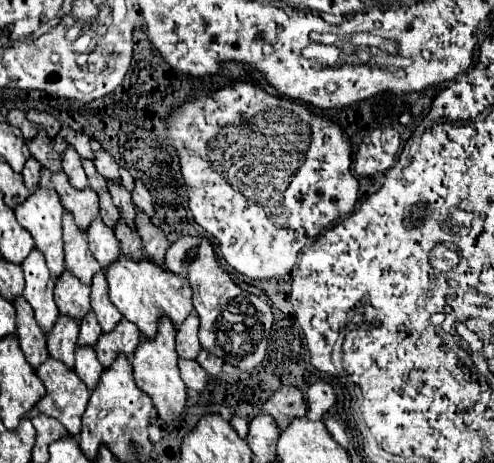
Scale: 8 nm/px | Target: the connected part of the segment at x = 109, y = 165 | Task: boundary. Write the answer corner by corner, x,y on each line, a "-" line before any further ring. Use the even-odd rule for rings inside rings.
96,152
96,158
94,158
94,166
98,168
98,172
106,178
106,180
112,180
112,182
120,182
120,172
118,172
118,164
112,160
112,156
108,152

